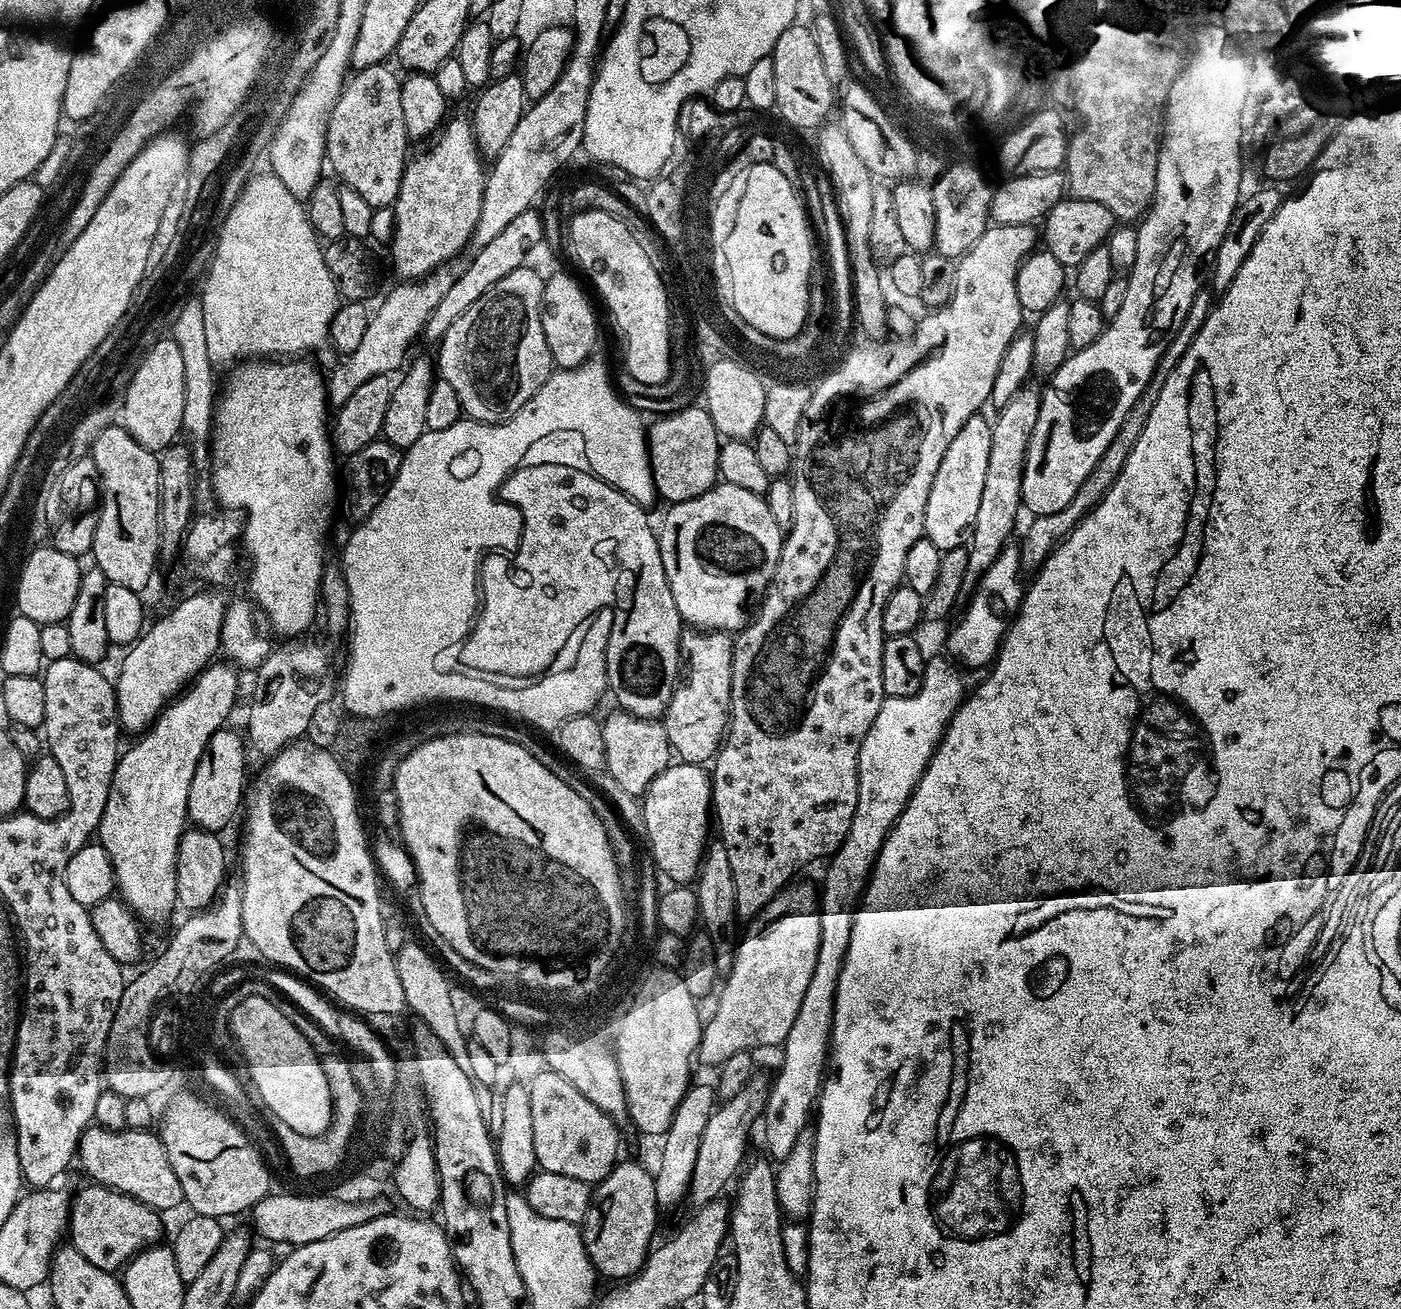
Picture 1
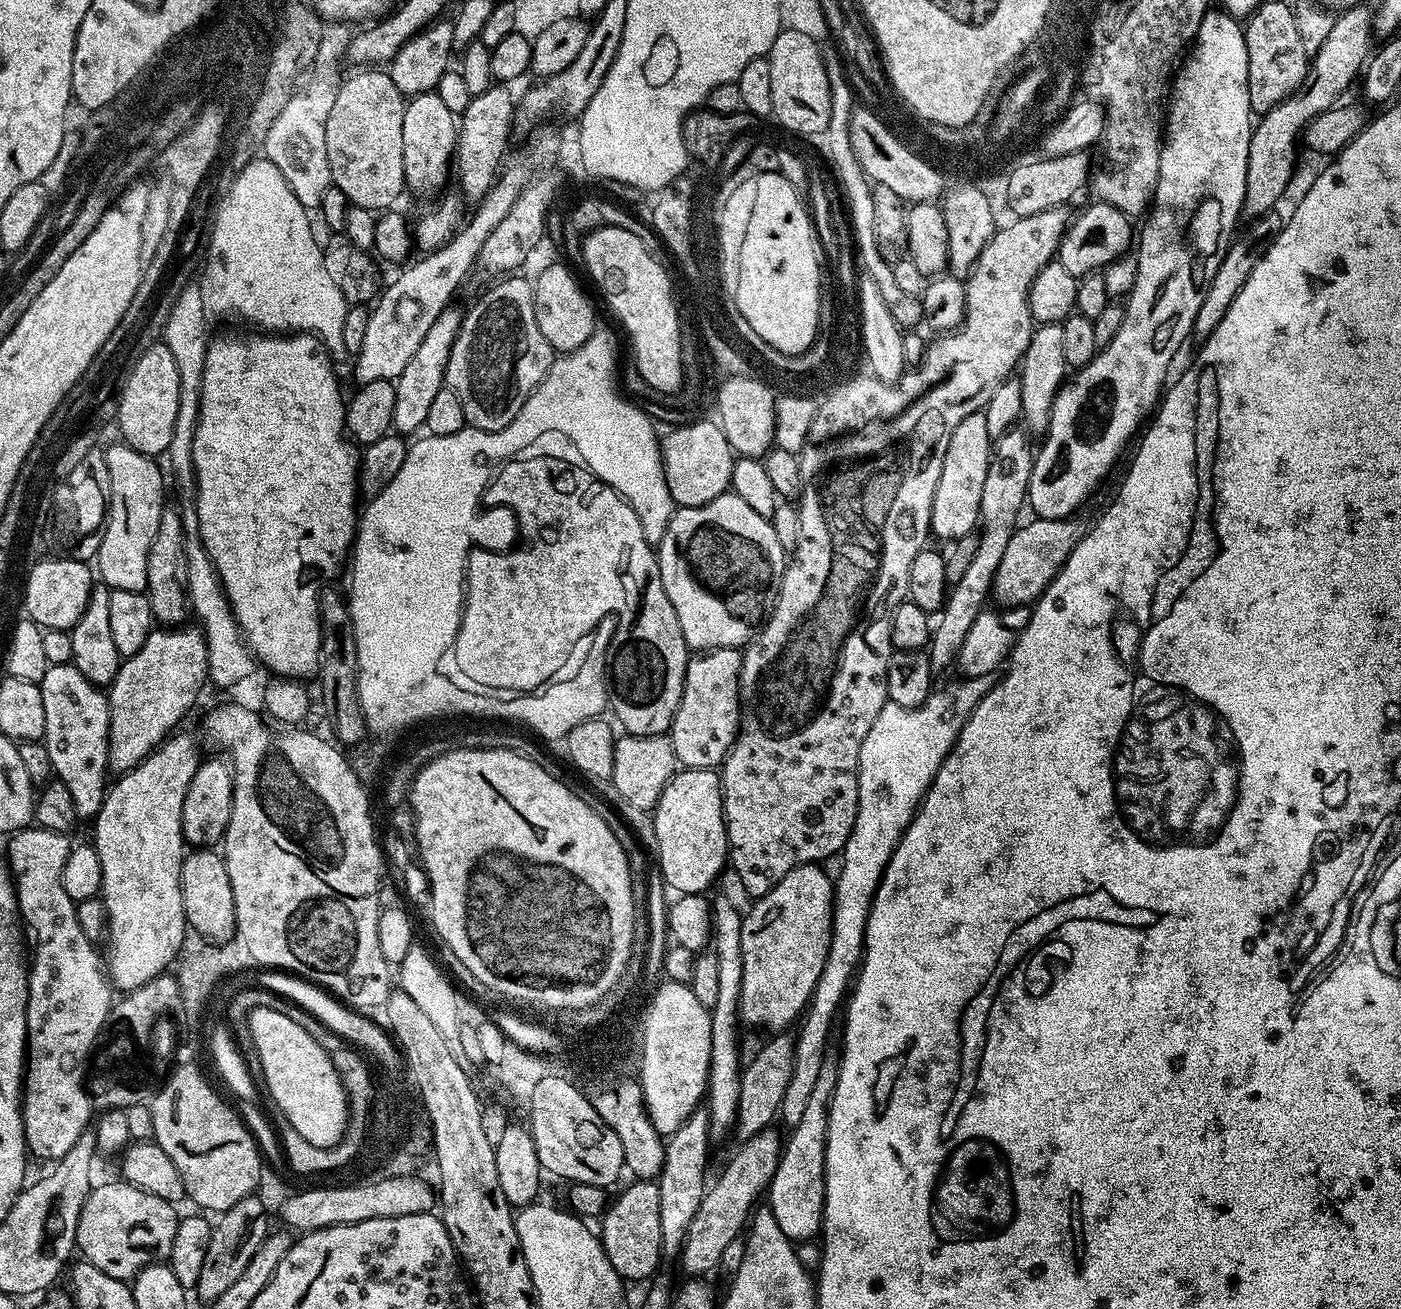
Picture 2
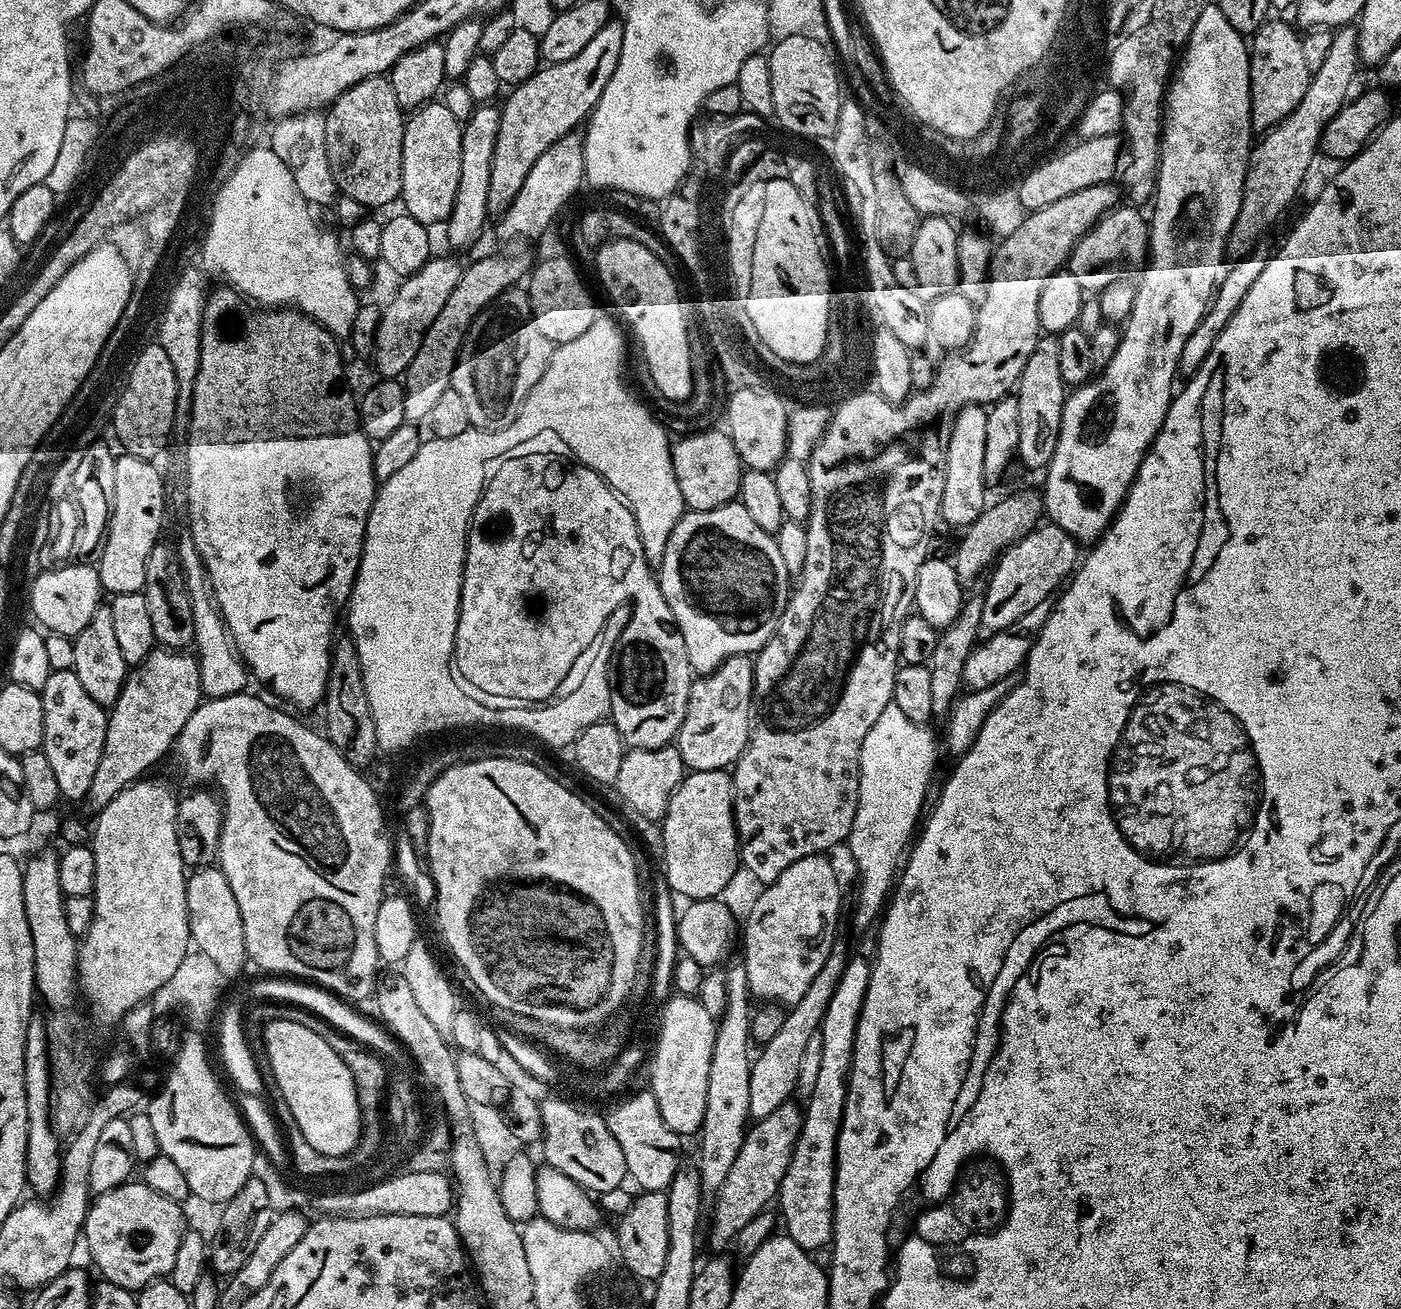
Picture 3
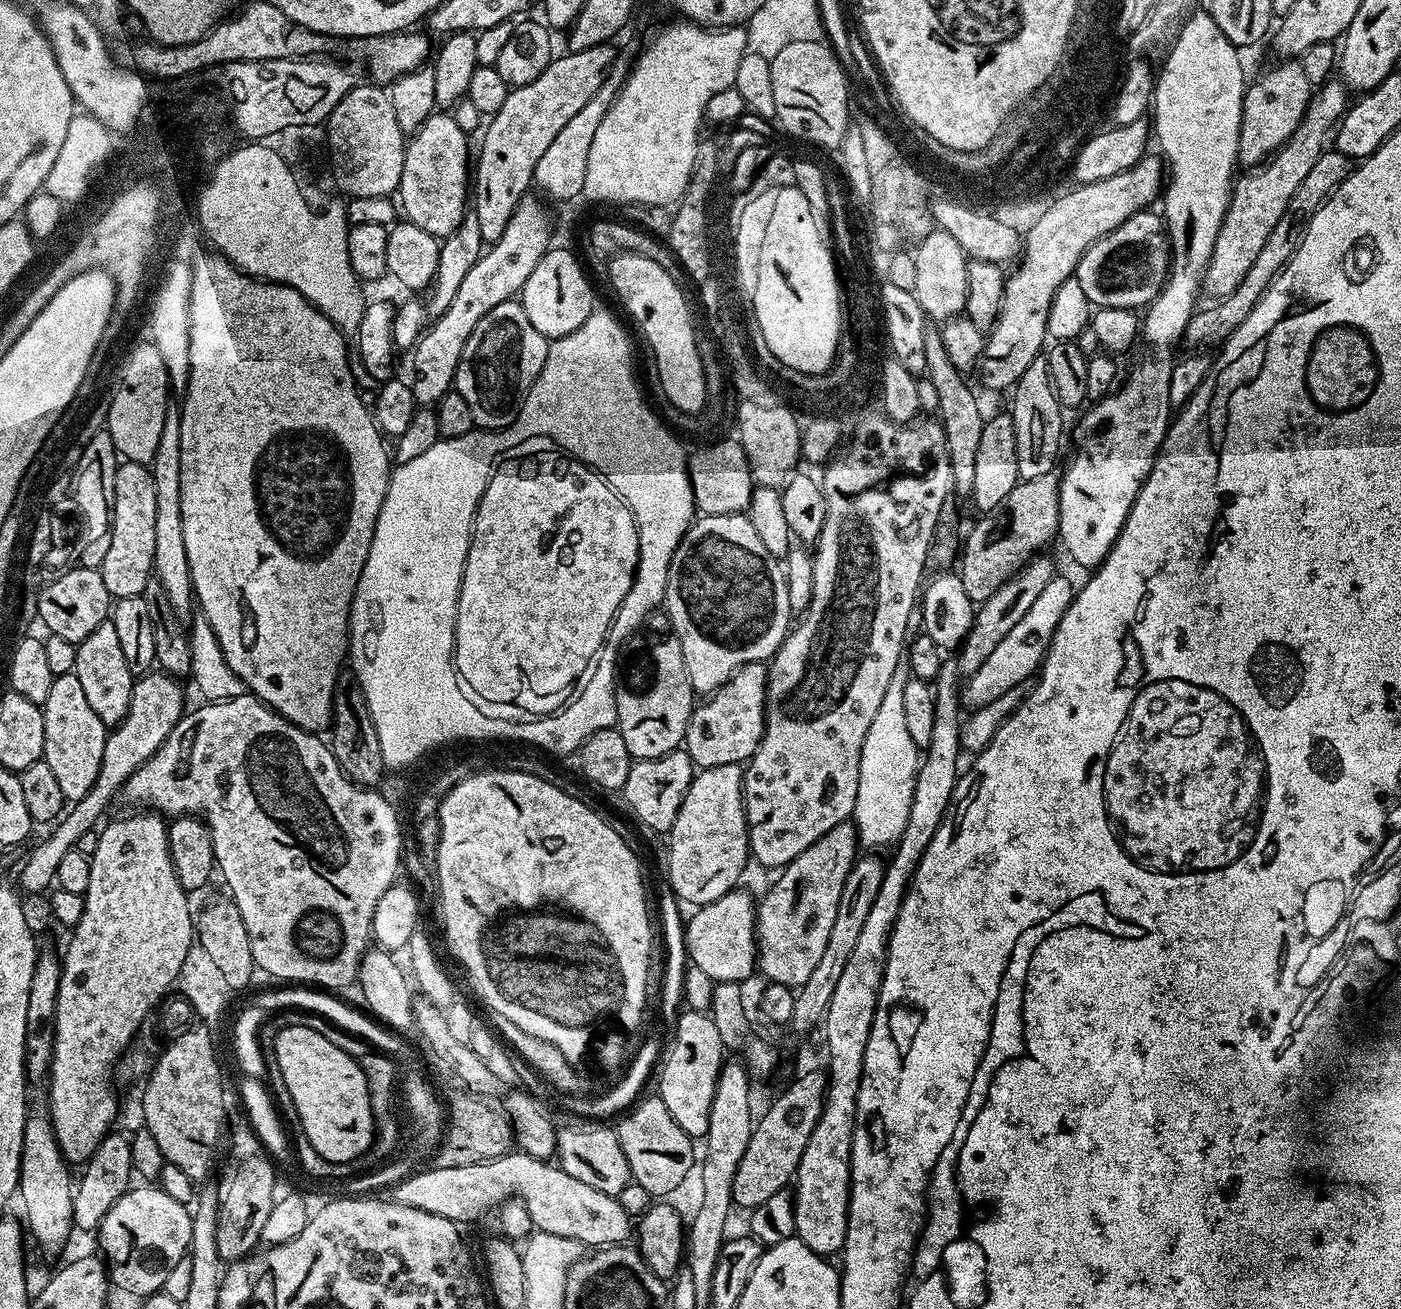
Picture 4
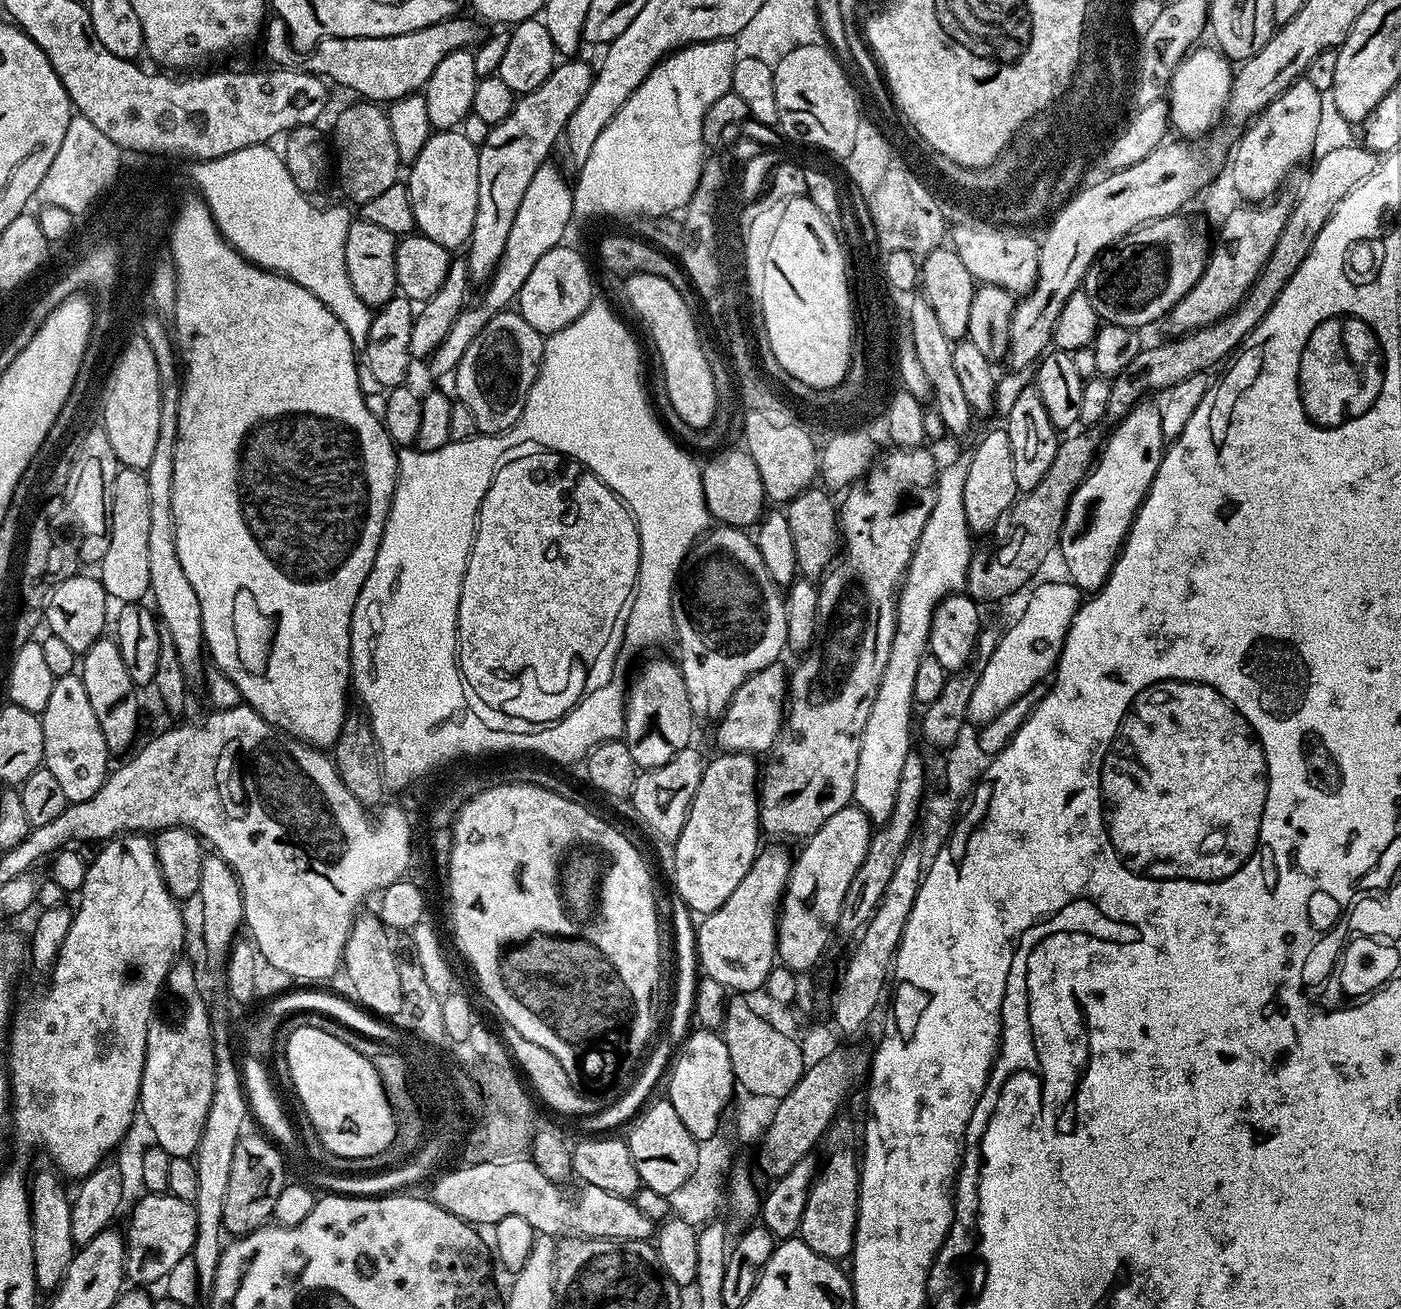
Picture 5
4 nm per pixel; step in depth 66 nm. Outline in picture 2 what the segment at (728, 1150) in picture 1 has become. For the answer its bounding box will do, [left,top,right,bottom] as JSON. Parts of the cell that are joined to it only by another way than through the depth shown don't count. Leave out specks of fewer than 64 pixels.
[734,1034,796,1141]

